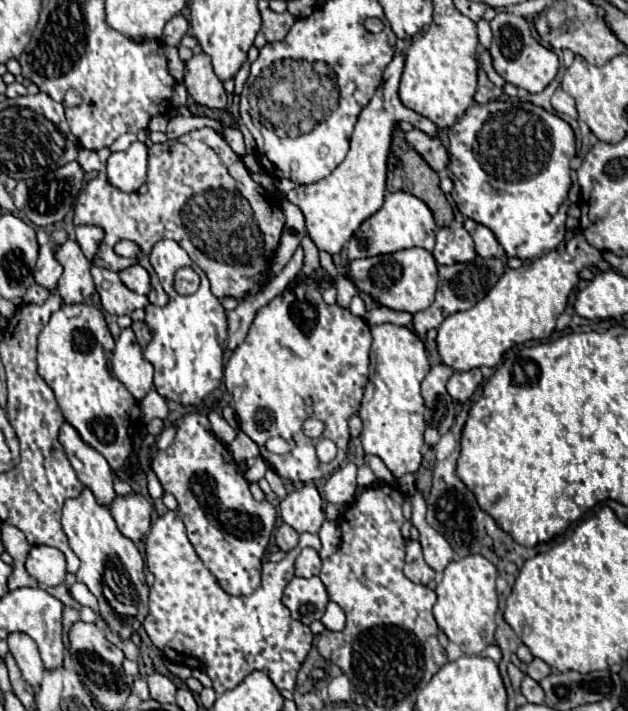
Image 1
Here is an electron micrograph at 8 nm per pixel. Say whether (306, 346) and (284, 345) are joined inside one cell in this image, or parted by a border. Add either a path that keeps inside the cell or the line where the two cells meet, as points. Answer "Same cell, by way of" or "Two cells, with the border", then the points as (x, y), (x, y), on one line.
Same cell, by way of (294, 342)

